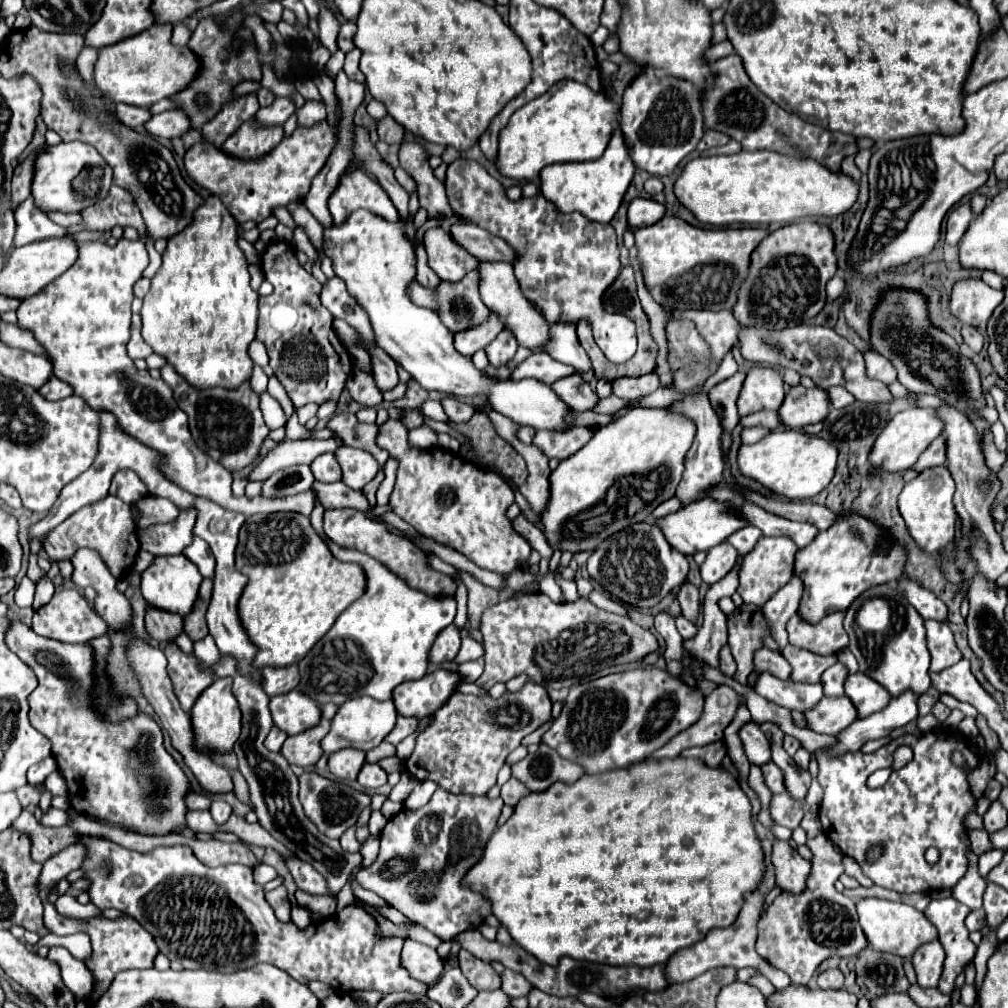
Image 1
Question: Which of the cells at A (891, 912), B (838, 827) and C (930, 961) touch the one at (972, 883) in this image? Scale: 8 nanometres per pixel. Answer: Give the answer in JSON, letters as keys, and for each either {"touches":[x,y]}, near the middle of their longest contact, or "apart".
{"A":"apart","B":{"touches":[961,878]},"C":"apart"}

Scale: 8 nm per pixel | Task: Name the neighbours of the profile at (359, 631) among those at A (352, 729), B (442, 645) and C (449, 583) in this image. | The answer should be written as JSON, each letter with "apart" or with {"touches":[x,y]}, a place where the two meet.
{"A":{"touches":[363,696]},"B":{"touches":[434,641]},"C":{"touches":[390,570]}}

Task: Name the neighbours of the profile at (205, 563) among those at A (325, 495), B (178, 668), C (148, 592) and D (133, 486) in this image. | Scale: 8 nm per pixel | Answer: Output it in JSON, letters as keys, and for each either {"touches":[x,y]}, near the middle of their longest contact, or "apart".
{"A":"apart","B":"apart","C":{"touches":[194,564]},"D":"apart"}

